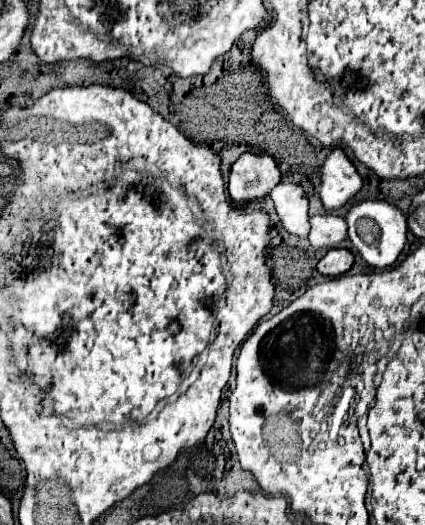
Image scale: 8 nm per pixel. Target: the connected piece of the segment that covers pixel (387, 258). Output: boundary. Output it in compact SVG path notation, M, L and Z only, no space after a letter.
M362 200L354 202L350 206L350 212L346 214L348 222L348 238L354 244L354 248L360 252L360 256L374 268L390 268L402 254L406 246L406 234L408 234L408 224L406 216L392 204L384 200Z

